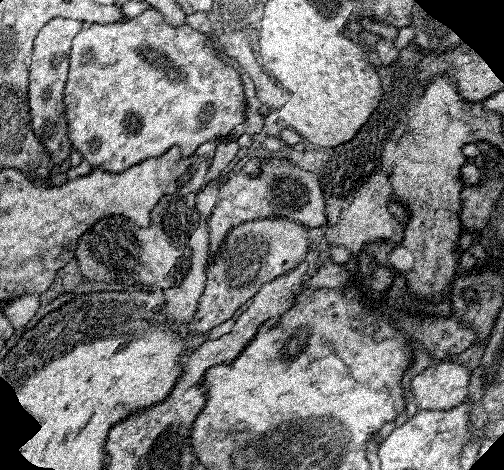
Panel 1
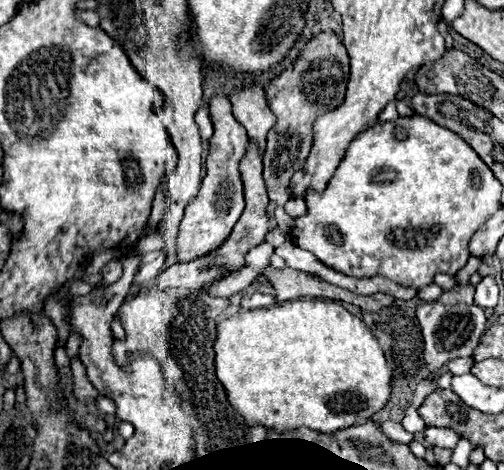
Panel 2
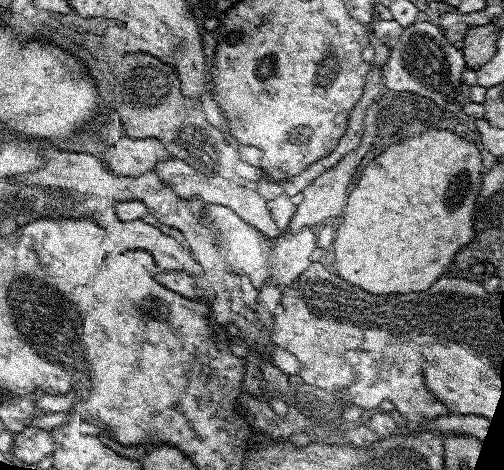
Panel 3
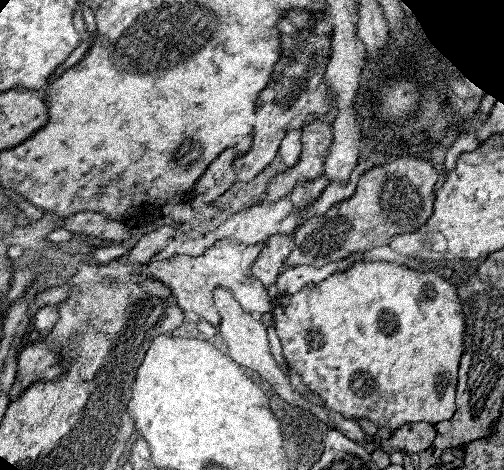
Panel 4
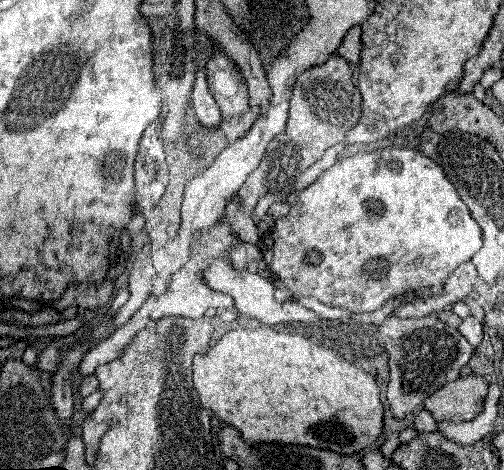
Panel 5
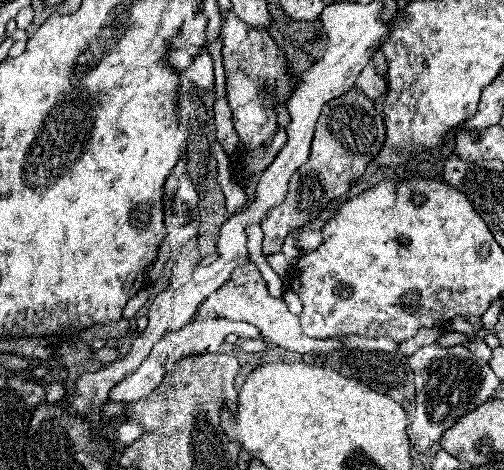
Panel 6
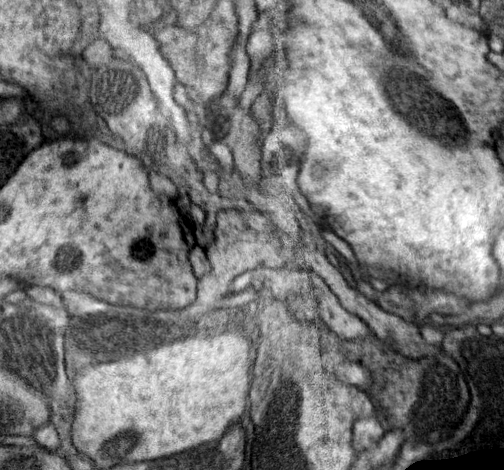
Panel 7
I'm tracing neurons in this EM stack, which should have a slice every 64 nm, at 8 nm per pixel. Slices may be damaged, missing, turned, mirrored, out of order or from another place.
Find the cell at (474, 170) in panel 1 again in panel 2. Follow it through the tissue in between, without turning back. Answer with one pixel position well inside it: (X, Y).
(105, 406)

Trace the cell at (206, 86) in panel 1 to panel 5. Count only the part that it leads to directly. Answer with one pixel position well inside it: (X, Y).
(380, 221)

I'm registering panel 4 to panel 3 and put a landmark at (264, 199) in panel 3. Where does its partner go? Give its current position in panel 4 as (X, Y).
(263, 289)

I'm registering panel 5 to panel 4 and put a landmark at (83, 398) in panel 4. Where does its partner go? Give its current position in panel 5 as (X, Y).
(155, 426)

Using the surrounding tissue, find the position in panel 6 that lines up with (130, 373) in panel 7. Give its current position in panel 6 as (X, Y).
(358, 400)

